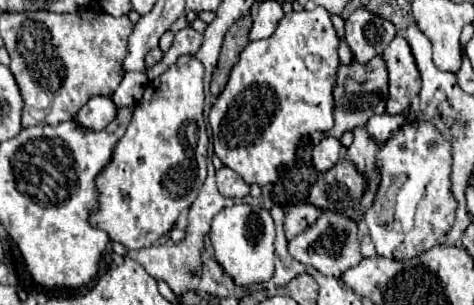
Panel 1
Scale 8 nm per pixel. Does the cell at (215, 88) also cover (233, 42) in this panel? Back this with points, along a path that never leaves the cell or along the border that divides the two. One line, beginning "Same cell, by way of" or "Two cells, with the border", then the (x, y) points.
Same cell, by way of (224, 65)

